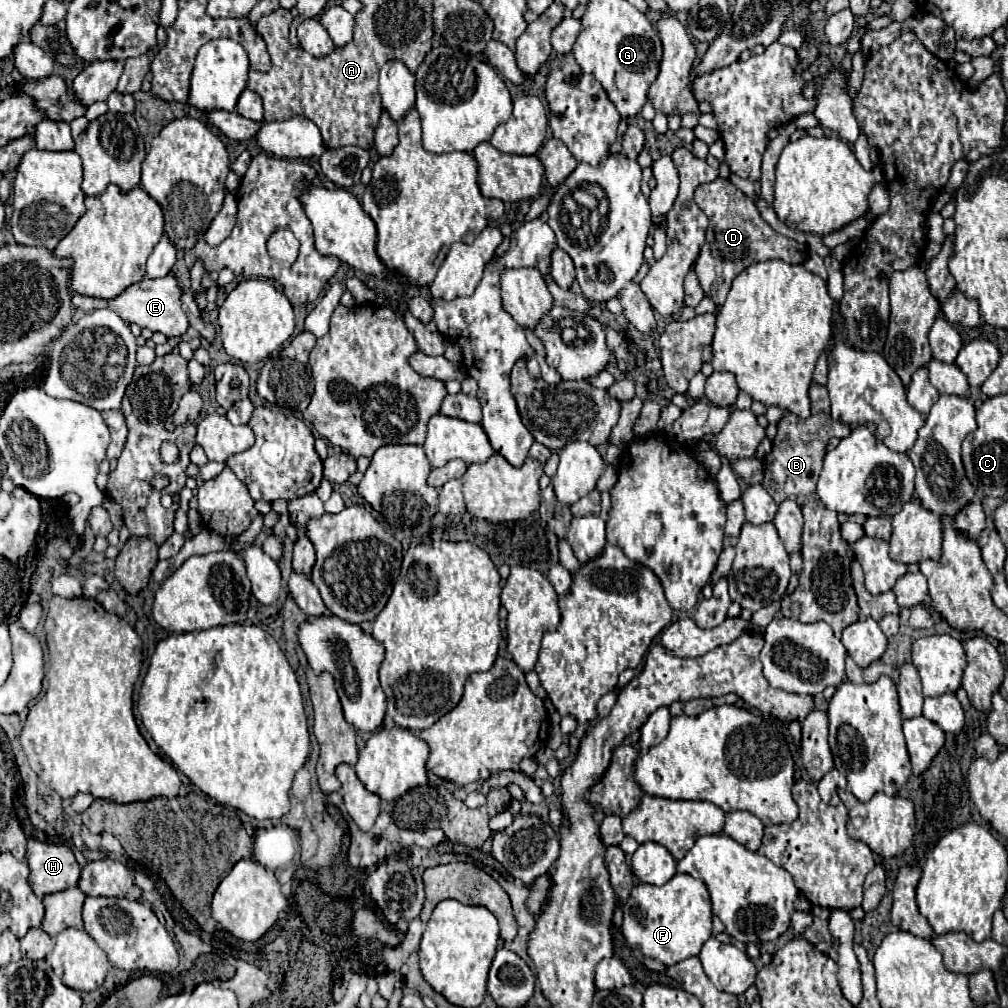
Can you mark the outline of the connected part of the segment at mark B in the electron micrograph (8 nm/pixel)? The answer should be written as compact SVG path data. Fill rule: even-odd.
M811 384L811 416L801 420L799 416L785 412L777 424L777 434L773 438L773 450L763 458L765 478L763 488L773 496L779 504L783 500L795 500L805 516L803 528L803 570L799 576L797 590L781 602L781 612L785 618L793 618L799 622L819 622L825 620L837 638L845 626L857 622L859 606L857 596L851 582L851 562L853 550L841 538L841 524L837 520L837 512L827 510L821 500L817 500L817 478L825 458L825 446L833 436L849 436L849 428L841 422L835 422L829 414L829 396L827 388L819 384Z

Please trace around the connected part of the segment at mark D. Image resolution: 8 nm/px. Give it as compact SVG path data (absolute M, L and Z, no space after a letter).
M713 180L707 184L699 184L695 188L695 200L697 206L707 214L709 226L707 226L707 240L701 246L695 274L699 278L699 284L707 298L711 298L717 306L725 302L725 296L731 288L733 278L745 270L749 264L763 262L763 260L785 260L789 264L803 264L809 256L809 250L805 244L799 244L787 236L781 236L775 232L759 214L755 202L747 198L737 186L733 186L729 180Z

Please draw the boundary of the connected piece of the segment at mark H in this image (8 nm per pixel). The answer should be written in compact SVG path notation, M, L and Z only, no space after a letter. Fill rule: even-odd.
M29 838L27 862L31 868L29 884L39 898L77 886L81 876L81 866L65 844L43 844Z

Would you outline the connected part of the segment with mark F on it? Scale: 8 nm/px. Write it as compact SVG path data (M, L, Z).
M675 874L663 886L637 884L623 904L621 928L631 948L637 948L641 954L665 966L697 956L701 946L711 938L711 900L707 886L689 874Z

